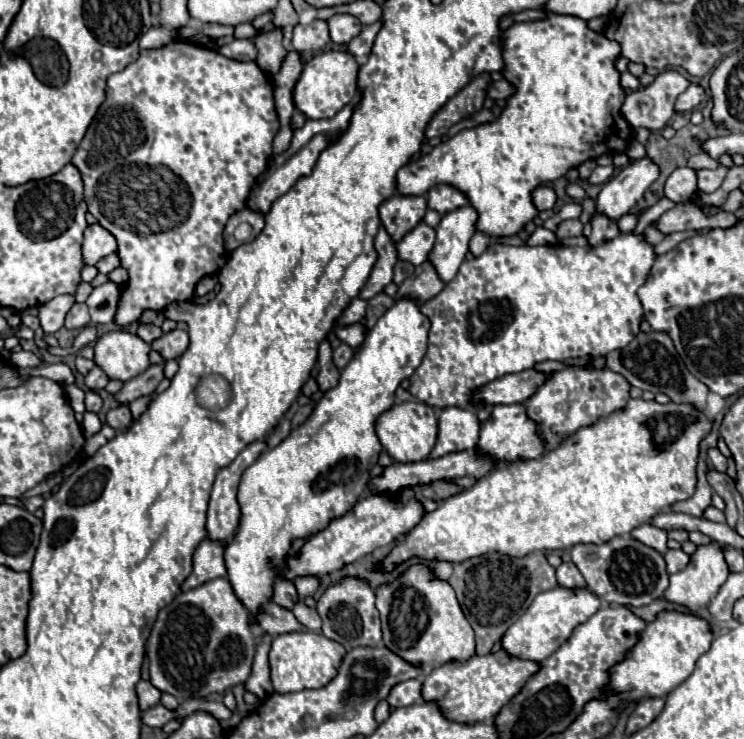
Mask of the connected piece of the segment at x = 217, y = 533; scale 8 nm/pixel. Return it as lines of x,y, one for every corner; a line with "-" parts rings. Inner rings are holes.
264,441
250,443
228,467
222,467
218,471
208,503
208,521
206,521
208,539
228,541
236,533
240,519
240,507
236,501
238,483
244,469
256,461
256,457
262,453
264,447
266,447

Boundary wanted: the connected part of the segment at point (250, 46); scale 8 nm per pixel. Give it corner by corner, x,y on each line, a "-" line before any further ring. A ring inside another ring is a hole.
234,39
230,45
224,45
218,51
236,61
254,61
256,59
256,47
250,39

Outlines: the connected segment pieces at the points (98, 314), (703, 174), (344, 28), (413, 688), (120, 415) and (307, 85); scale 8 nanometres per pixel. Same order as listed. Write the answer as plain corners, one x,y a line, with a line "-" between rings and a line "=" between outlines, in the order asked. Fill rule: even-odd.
106,281
100,287
94,287
86,299
92,321
94,323
110,323
116,313
118,297
120,297
120,285
112,283
112,281
=
720,165
716,170
702,169
697,170
698,189
705,193
712,193
722,184
728,169
724,165
=
334,15
328,19
328,27
334,43
348,43
362,31
362,23
352,15
=
408,679
404,683
396,683
396,687
392,687
390,695
388,695
388,703
390,707
408,707
408,705
414,705
420,701
422,697
422,683
420,679
=
120,405
116,409
110,409
108,415
106,415
106,423
116,431
122,431
122,429
130,427
132,425
132,415
130,415
128,405
=
346,51
318,53
308,63
304,63
302,75
296,81
296,87
292,93
294,105
308,119
330,119
356,97
356,91
358,91
356,77
358,77
358,63
350,53

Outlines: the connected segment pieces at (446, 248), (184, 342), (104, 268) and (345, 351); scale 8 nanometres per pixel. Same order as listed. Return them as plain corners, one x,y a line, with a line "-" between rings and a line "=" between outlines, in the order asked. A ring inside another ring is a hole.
472,205
442,215
442,221
436,227
436,243
428,255
428,261
434,265
444,283
456,277
456,271
464,261
468,241
476,233
476,219
478,213
=
174,329
174,331
162,335
160,339
156,339
152,343
152,349
156,349
164,359
176,359
188,349
188,343
190,343
188,333
182,329
=
112,253
112,255
108,255
108,257
104,257
104,259
100,259
100,263
96,263
96,269
98,269
98,273
110,273
112,269
116,269
120,265
120,261
118,261
118,255
116,253
=
342,343
338,349
334,349
334,355
332,355
332,361
334,361
334,365
338,367
338,369
344,369
346,365
348,365
348,361
352,359
352,355
354,355
354,351
352,351
352,347
348,347
346,343

